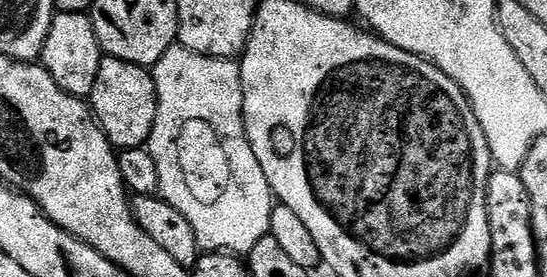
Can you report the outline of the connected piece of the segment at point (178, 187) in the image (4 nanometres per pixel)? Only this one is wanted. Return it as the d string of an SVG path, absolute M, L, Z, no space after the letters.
M182 45L172 46L158 60L151 71L156 82L156 103L158 112L154 120L152 135L148 138L146 149L154 156L154 164L158 164L158 180L160 181L159 197L169 202L190 224L196 232L196 239L204 252L227 252L237 256L246 256L270 232L274 195L272 185L266 180L266 172L262 172L262 164L258 164L258 156L254 156L254 148L248 143L248 134L244 131L244 89L240 83L240 67L231 58L211 58L205 54L196 54Z

